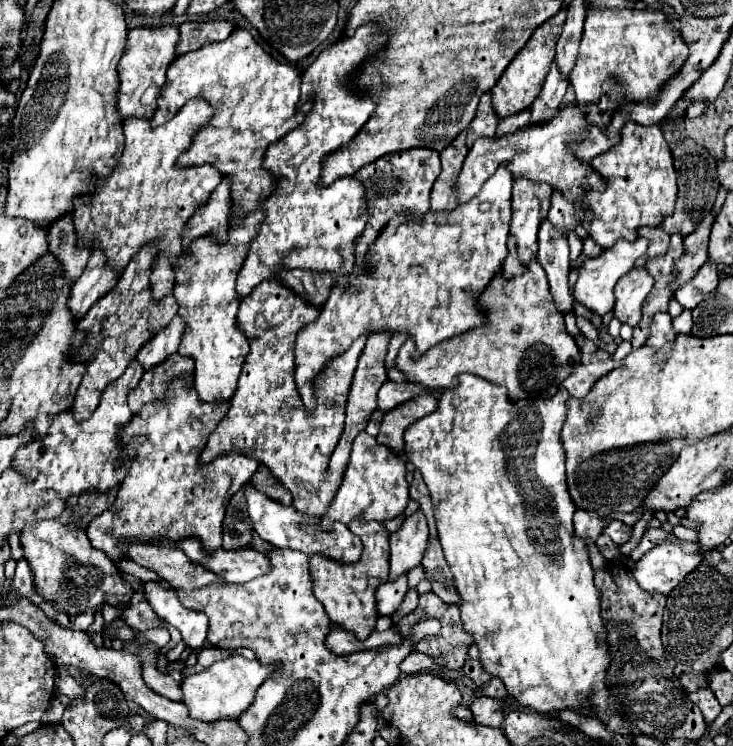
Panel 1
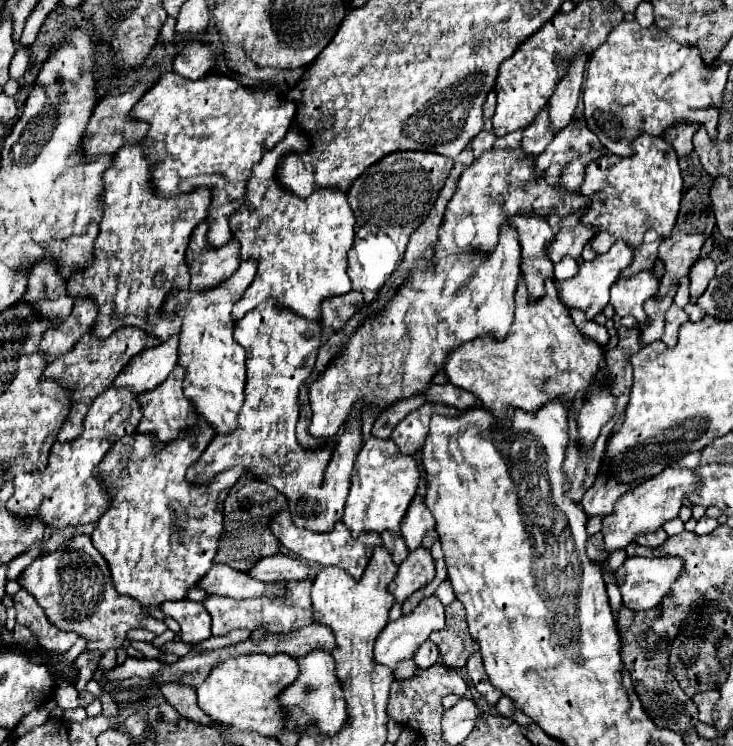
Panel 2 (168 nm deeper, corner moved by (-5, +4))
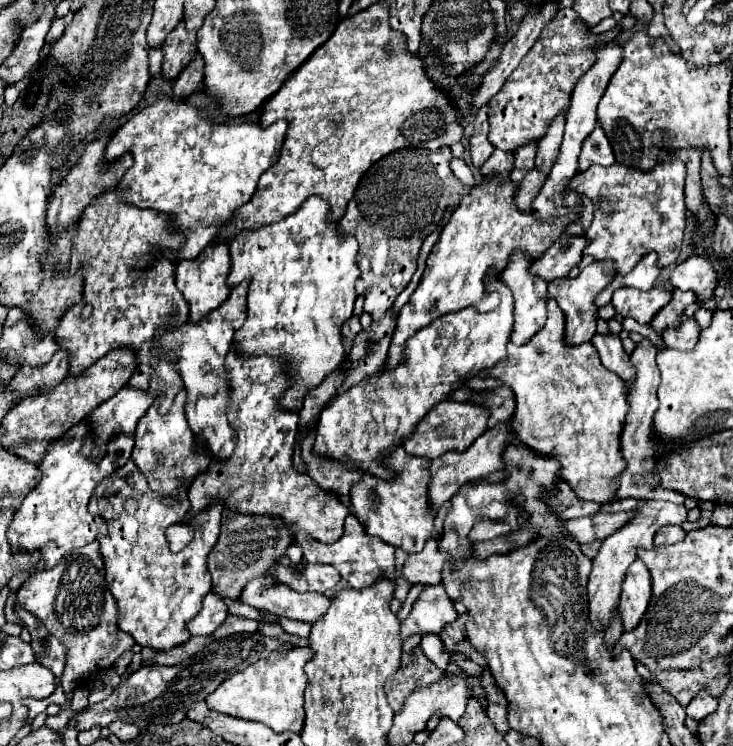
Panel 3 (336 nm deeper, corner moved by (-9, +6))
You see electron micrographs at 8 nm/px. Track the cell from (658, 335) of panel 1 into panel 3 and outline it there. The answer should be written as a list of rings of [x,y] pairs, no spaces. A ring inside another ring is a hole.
[[[682,318],[682,326],[680,330],[668,330],[662,334],[664,338],[664,344],[668,348],[674,348],[674,350],[692,350],[698,342],[698,336],[700,336],[700,326],[696,324],[696,320],[690,320],[690,318]]]

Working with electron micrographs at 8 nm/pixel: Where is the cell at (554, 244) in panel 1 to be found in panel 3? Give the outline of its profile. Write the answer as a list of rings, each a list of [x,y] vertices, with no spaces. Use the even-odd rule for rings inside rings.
[[[596,334],[592,338],[592,344],[596,346],[596,350],[600,354],[600,360],[608,370],[616,372],[624,382],[628,382],[628,378],[632,378],[632,362],[628,362],[628,354],[624,352],[618,336]]]

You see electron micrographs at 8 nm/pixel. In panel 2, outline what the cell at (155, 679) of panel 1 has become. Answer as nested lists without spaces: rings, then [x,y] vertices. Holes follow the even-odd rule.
[[[164,684],[164,688],[160,688],[160,692],[164,694],[164,698],[168,700],[170,706],[176,708],[176,712],[184,718],[190,718],[198,724],[208,724],[212,722],[200,708],[196,702],[196,692],[192,686],[186,684]]]

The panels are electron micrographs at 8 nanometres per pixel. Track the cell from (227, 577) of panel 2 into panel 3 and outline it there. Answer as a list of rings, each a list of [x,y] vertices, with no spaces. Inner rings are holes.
[[[254,578],[242,592],[240,602],[268,610],[272,614],[280,614],[292,620],[308,622],[314,624],[330,606],[330,598],[324,594],[314,594],[314,592],[296,592],[288,588],[286,584],[276,584],[268,590],[262,590],[262,580],[264,578]]]

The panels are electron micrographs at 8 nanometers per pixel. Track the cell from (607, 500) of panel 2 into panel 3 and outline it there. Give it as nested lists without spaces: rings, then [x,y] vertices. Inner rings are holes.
[[[642,340],[634,354],[630,356],[634,368],[636,368],[636,380],[632,384],[626,384],[628,388],[628,402],[630,402],[630,412],[626,416],[626,426],[622,430],[622,454],[628,462],[628,468],[620,476],[620,488],[616,492],[618,498],[646,498],[646,500],[670,500],[676,504],[684,504],[684,496],[678,492],[670,492],[660,486],[658,470],[654,464],[654,448],[650,442],[650,430],[652,430],[652,418],[654,412],[658,410],[658,398],[656,390],[660,384],[660,372],[656,368],[656,354],[658,350],[650,344],[650,340]]]

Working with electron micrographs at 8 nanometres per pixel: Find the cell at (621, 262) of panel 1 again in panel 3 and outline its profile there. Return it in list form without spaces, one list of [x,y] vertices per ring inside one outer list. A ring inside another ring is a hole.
[[[594,262],[588,268],[584,268],[576,278],[560,278],[556,282],[548,284],[548,300],[556,300],[560,310],[566,316],[566,330],[564,330],[564,342],[568,346],[578,346],[584,342],[590,342],[592,336],[596,334],[596,320],[598,320],[598,310],[594,306],[594,298],[612,282],[612,262]]]

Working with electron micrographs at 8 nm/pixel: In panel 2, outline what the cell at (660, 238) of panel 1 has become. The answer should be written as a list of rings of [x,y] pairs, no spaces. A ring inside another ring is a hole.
[[[648,230],[644,236],[644,242],[636,248],[636,256],[634,256],[632,264],[620,276],[634,276],[642,270],[652,270],[654,262],[658,260],[660,242],[662,242],[662,238],[656,234],[656,230]]]

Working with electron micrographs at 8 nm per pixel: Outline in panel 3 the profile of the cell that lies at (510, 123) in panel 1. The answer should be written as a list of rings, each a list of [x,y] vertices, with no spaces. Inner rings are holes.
[[[494,150],[494,154],[484,162],[484,166],[480,168],[480,174],[500,174],[502,178],[510,176],[512,172],[512,162],[514,162],[514,154],[512,152],[504,152],[504,150]]]

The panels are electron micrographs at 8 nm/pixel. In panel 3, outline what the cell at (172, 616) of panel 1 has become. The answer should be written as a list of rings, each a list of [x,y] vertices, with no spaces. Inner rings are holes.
[[[210,592],[204,596],[202,602],[202,610],[196,618],[192,618],[188,622],[188,630],[190,634],[212,634],[228,616],[228,606],[224,604],[224,598]]]

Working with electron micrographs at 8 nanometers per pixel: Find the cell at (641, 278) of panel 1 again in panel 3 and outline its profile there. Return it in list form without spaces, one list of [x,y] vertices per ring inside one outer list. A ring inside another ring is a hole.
[[[622,288],[614,292],[612,306],[616,308],[616,314],[622,318],[634,318],[638,324],[650,324],[650,320],[664,308],[672,298],[672,292],[652,288],[648,292]]]

